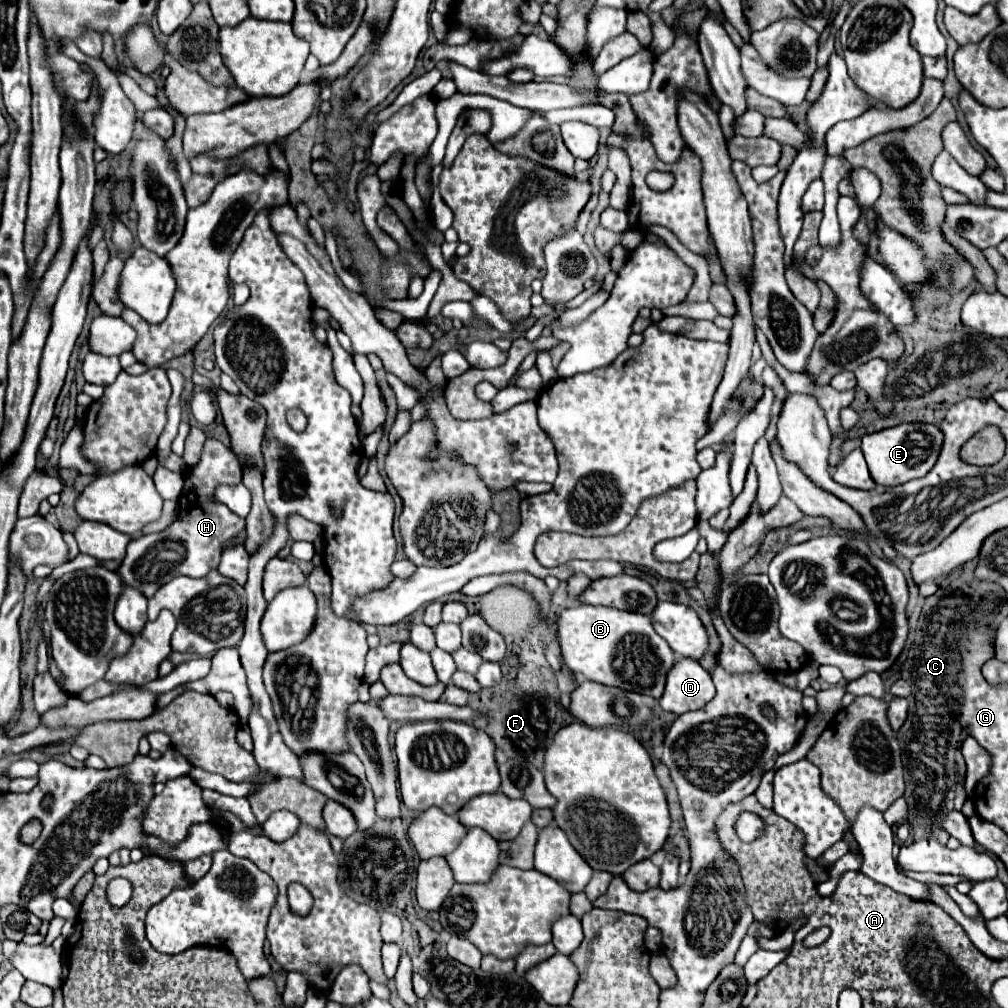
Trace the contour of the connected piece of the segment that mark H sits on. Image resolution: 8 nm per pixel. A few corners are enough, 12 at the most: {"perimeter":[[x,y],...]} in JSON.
{"perimeter":[[206,439],[178,519],[128,543],[122,581],[152,597],[204,577],[244,519],[212,501],[238,485],[232,451]]}

